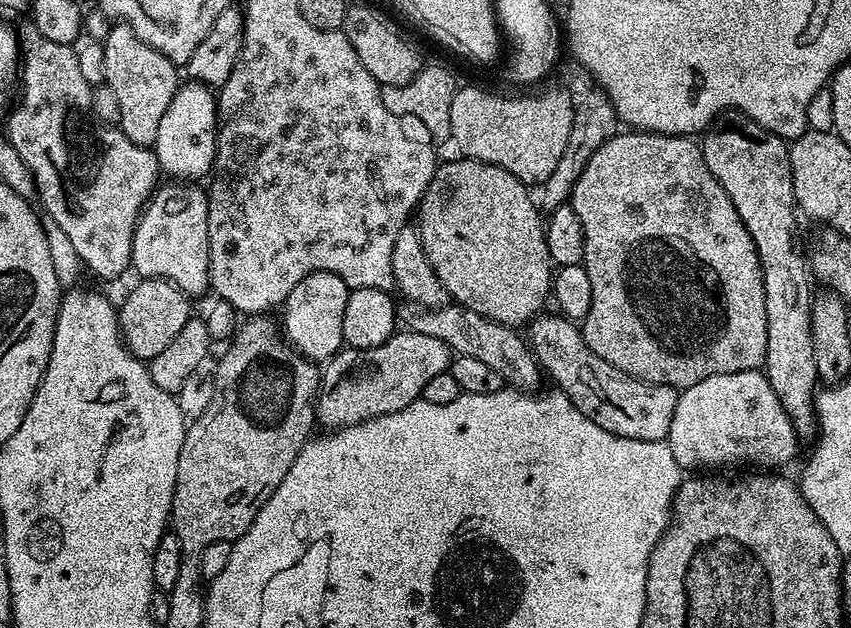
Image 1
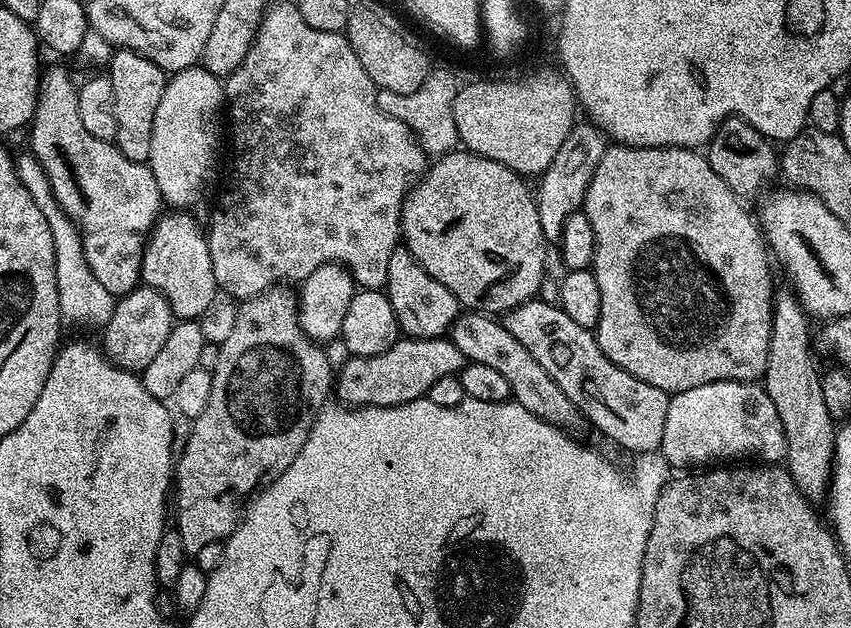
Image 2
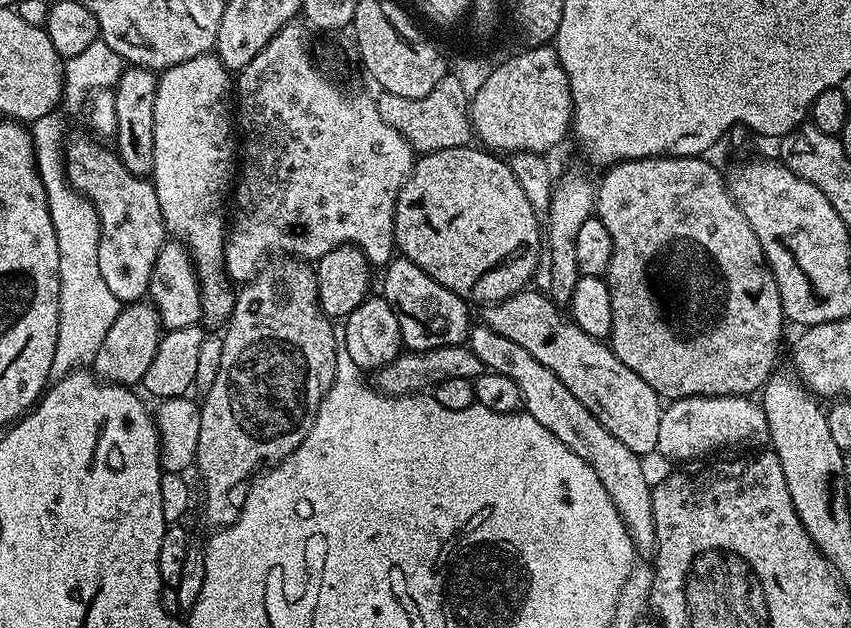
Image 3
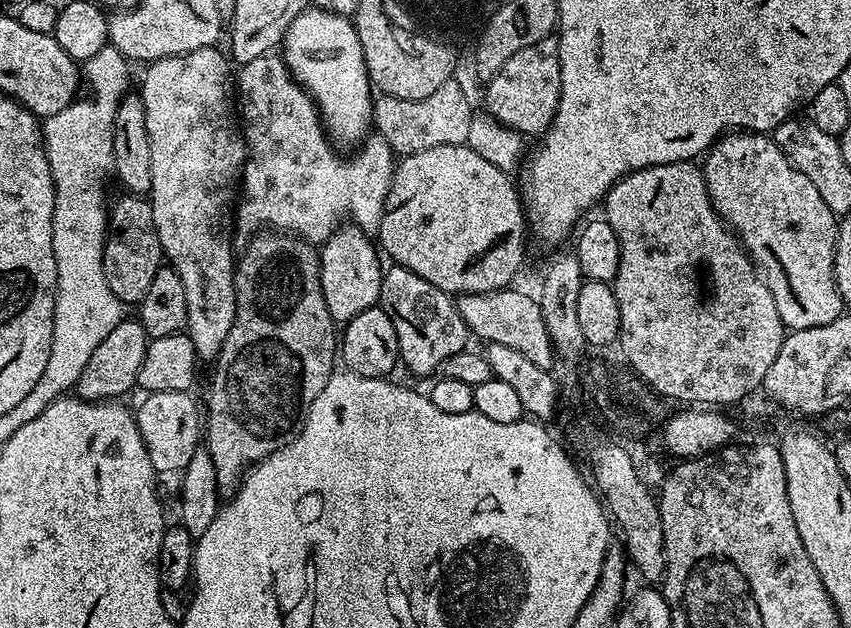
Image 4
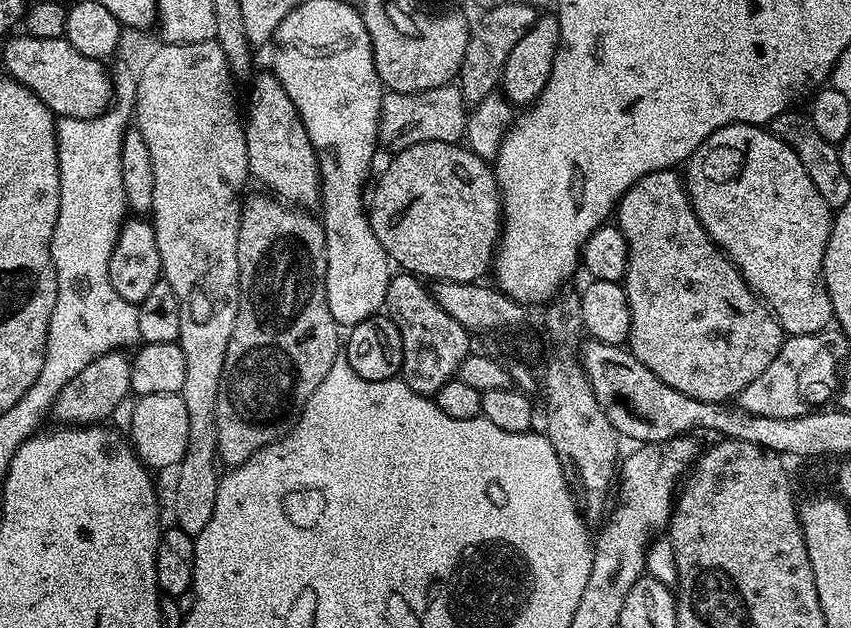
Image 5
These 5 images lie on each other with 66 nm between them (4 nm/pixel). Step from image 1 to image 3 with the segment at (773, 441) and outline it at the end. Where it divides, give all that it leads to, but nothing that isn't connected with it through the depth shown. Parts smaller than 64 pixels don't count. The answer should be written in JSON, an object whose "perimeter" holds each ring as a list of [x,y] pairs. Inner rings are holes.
{"perimeter":[[[691,396],[671,401],[661,411],[656,452],[668,460],[696,460],[731,444],[760,440],[768,436],[763,407],[747,396]]]}

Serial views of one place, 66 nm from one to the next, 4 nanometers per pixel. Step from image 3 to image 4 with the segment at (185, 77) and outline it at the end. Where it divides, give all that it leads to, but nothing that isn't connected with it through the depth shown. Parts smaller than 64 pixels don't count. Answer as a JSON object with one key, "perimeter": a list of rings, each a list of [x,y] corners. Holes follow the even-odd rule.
{"perimeter":[[[213,46],[211,48],[203,48],[202,50],[190,50],[190,54],[178,54],[177,56],[171,56],[170,58],[162,58],[161,60],[151,61],[147,65],[148,68],[144,72],[144,81],[141,82],[140,88],[138,84],[138,95],[144,102],[144,109],[146,110],[146,130],[150,134],[150,162],[152,163],[152,190],[150,193],[150,203],[152,206],[152,213],[154,214],[154,226],[158,230],[158,242],[162,246],[167,263],[178,274],[178,278],[182,278],[182,286],[186,286],[186,308],[188,314],[188,326],[187,334],[194,342],[196,347],[197,357],[201,361],[208,360],[208,362],[215,361],[216,357],[220,355],[220,347],[226,342],[226,334],[230,334],[230,326],[234,322],[234,314],[236,313],[236,265],[237,261],[234,259],[234,252],[232,256],[232,240],[234,241],[234,205],[238,200],[238,185],[242,180],[242,169],[244,167],[244,157],[246,155],[246,145],[241,129],[238,127],[238,112],[234,107],[234,68],[230,63],[229,57],[225,55],[223,51],[219,52],[219,47]]]}

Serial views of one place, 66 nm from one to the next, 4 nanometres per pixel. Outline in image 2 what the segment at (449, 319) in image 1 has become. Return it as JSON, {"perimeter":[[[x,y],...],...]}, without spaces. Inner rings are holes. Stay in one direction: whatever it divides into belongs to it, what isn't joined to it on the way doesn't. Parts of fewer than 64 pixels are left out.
{"perimeter":[[[465,311],[457,316],[450,329],[450,338],[458,350],[462,350],[465,361],[490,366],[493,370],[498,370],[510,382],[512,391],[511,399],[515,400],[517,405],[526,406],[528,415],[537,416],[546,422],[552,424],[553,429],[563,428],[572,430],[576,423],[581,423],[582,417],[580,411],[562,394],[558,387],[558,382],[538,366],[538,361],[530,355],[530,350],[506,330],[506,326],[499,319],[482,312]]]}

